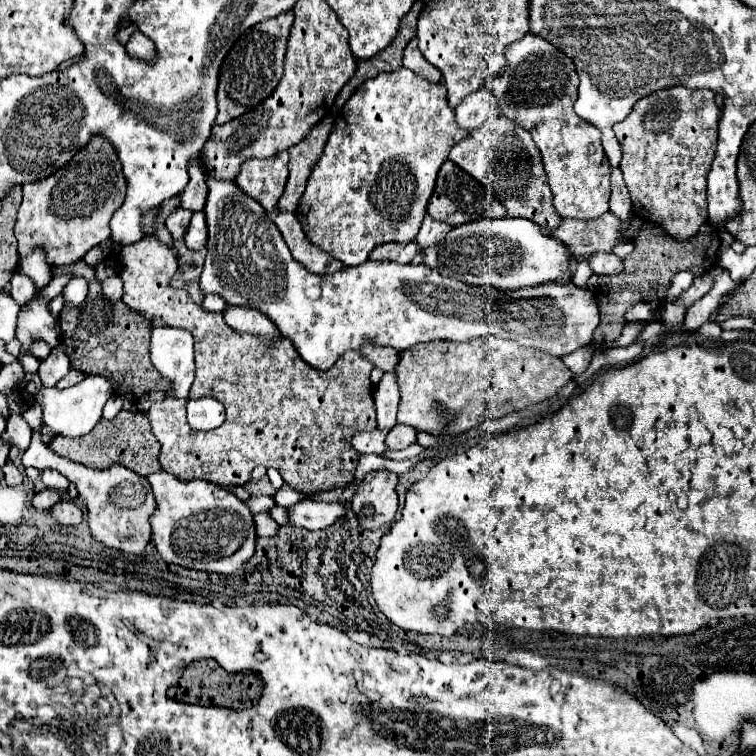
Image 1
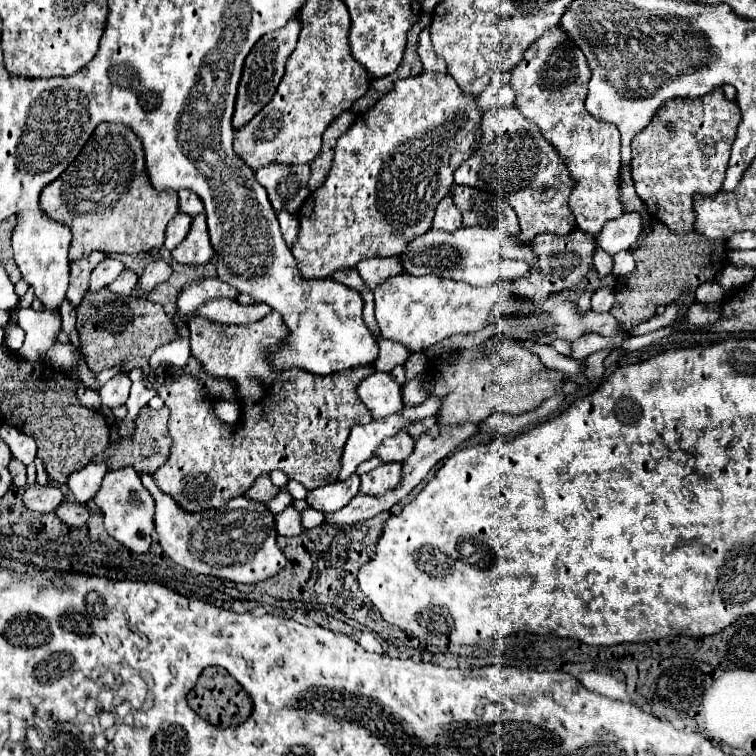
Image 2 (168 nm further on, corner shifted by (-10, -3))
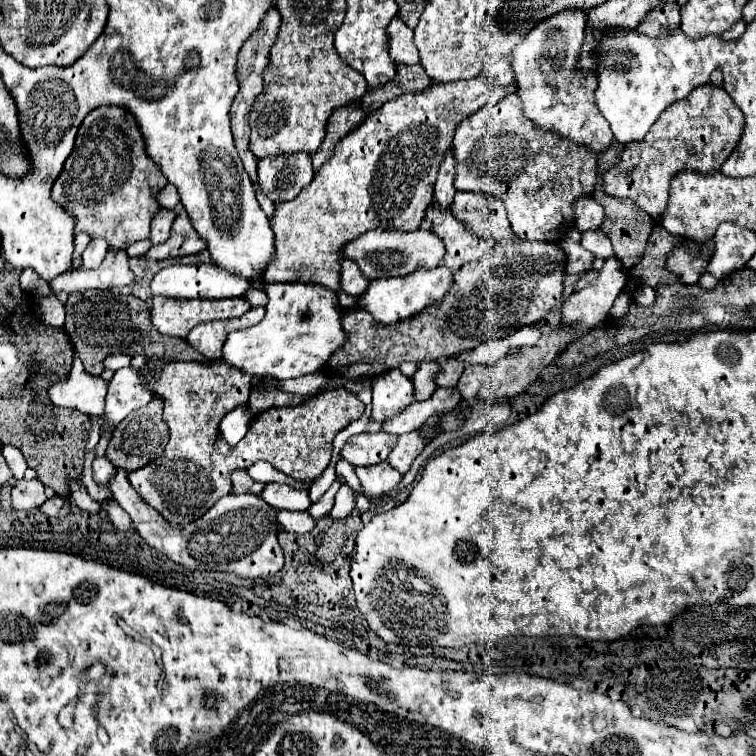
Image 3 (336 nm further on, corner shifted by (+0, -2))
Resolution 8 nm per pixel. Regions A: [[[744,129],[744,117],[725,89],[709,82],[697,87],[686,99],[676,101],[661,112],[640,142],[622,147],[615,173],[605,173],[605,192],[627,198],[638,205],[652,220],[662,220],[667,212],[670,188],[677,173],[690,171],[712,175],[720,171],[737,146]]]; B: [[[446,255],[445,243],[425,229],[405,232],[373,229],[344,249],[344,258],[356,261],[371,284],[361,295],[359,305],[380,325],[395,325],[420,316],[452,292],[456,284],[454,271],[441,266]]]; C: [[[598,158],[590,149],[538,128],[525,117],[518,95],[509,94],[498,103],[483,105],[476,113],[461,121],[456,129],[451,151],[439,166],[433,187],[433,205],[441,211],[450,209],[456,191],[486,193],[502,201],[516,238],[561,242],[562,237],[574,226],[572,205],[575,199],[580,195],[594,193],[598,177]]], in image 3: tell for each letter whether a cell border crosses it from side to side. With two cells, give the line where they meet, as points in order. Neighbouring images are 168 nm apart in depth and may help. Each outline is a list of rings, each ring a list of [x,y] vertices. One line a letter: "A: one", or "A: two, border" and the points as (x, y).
A: one
B: two, border (440, 266), (409, 272), (404, 276), (381, 277), (371, 280)
C: two, border (452, 151), (455, 162), (452, 185), (456, 190)

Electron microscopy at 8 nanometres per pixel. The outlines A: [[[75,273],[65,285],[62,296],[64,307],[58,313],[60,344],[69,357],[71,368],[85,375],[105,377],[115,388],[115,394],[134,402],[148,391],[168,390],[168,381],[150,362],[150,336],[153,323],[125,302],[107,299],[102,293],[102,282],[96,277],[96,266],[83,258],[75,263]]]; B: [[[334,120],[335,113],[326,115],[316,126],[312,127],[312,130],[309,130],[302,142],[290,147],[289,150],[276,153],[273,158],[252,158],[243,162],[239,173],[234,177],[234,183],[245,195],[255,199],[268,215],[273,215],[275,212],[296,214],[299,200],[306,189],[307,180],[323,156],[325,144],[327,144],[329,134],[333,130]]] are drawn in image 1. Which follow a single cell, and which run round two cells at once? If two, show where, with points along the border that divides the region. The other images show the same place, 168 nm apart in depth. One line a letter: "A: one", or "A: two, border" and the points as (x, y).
A: two, border (72, 277), (80, 276), (86, 281), (87, 293), (80, 304), (64, 304)
B: two, border (288, 150), (288, 174), (284, 188), (276, 202), (275, 211)

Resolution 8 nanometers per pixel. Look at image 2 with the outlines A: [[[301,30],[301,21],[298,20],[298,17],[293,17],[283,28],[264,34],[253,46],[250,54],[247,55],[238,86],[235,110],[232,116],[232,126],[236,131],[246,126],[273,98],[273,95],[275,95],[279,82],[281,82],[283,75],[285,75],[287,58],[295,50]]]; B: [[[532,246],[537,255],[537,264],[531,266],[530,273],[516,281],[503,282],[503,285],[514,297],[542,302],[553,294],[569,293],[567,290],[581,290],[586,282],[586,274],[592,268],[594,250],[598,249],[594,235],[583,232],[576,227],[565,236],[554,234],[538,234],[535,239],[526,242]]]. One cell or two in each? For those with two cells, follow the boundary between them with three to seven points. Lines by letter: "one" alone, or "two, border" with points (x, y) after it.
A: one
B: one

